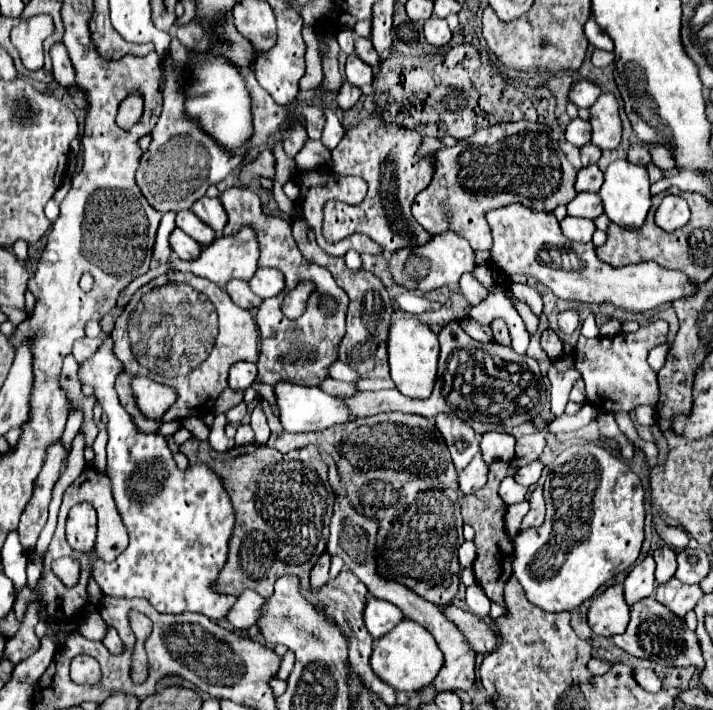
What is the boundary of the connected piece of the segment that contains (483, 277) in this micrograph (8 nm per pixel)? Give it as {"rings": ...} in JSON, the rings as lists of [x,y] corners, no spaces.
{"rings":[[[479,265],[477,269],[475,269],[475,273],[473,273],[487,289],[493,289],[493,285],[495,285],[495,279],[493,279],[493,271],[491,271],[491,267],[489,265]]]}

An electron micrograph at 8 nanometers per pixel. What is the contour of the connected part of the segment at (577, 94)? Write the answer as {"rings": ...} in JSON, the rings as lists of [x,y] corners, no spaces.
{"rings":[[[585,79],[577,81],[567,93],[569,101],[575,107],[591,107],[597,101],[599,95],[601,95],[601,89],[593,81],[585,81]]]}

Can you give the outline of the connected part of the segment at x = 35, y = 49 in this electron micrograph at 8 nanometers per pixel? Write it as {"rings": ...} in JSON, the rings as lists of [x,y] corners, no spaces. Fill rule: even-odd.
{"rings":[[[47,15],[23,19],[11,31],[11,43],[17,47],[23,65],[37,71],[43,65],[43,41],[53,33],[53,21]]]}

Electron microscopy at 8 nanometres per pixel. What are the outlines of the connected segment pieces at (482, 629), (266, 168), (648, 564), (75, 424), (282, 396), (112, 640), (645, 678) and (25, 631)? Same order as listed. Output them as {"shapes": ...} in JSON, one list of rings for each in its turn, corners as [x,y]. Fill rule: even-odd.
{"shapes":[[[[455,605],[443,607],[443,611],[461,629],[461,633],[467,637],[471,649],[475,649],[475,653],[491,653],[491,649],[497,647],[499,635],[477,615],[461,611]]],[[[265,149],[255,163],[247,165],[239,177],[241,183],[251,183],[255,177],[265,177],[265,179],[273,179],[275,177],[275,157],[269,149]]],[[[647,555],[641,563],[637,563],[629,575],[625,577],[625,599],[629,605],[633,605],[635,601],[649,597],[655,593],[657,583],[655,583],[655,561],[651,555]]],[[[75,411],[75,413],[69,415],[67,425],[65,425],[65,433],[63,433],[63,441],[65,441],[67,447],[71,447],[71,441],[73,441],[73,437],[79,433],[81,423],[83,423],[83,413],[81,413],[81,411]]],[[[279,383],[275,387],[277,393],[277,405],[281,411],[281,423],[285,431],[289,433],[307,433],[307,431],[323,431],[339,423],[349,423],[355,419],[351,413],[349,405],[333,395],[327,395],[319,387],[301,387],[301,385],[291,385],[291,383]]],[[[113,627],[107,629],[107,637],[103,639],[103,645],[105,645],[111,653],[115,653],[115,655],[119,655],[119,653],[123,651],[123,643],[119,641],[119,635],[117,635],[117,631],[115,631]]],[[[635,669],[635,679],[649,693],[657,693],[661,689],[661,681],[651,669]]],[[[39,602],[28,606],[17,633],[6,643],[8,649],[3,652],[3,658],[8,659],[14,665],[33,655],[40,646],[40,640],[35,634],[35,626],[39,622],[39,616],[37,616],[39,609]]]]}

